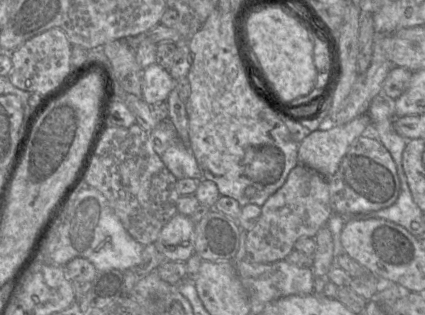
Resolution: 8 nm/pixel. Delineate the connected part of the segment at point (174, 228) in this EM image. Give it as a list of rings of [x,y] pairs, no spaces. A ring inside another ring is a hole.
[[[177,213],[162,228],[154,244],[169,261],[186,262],[194,254],[194,227],[189,216]]]

